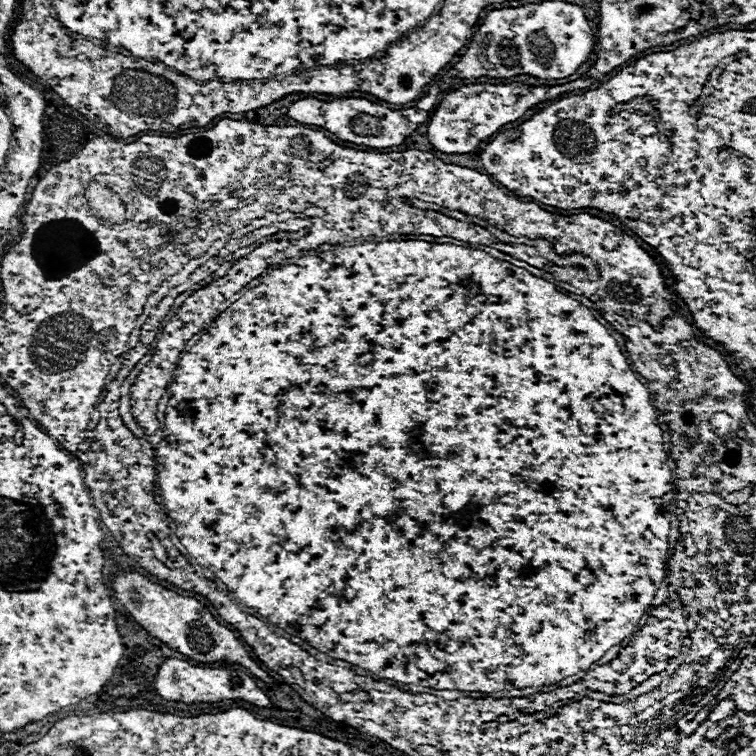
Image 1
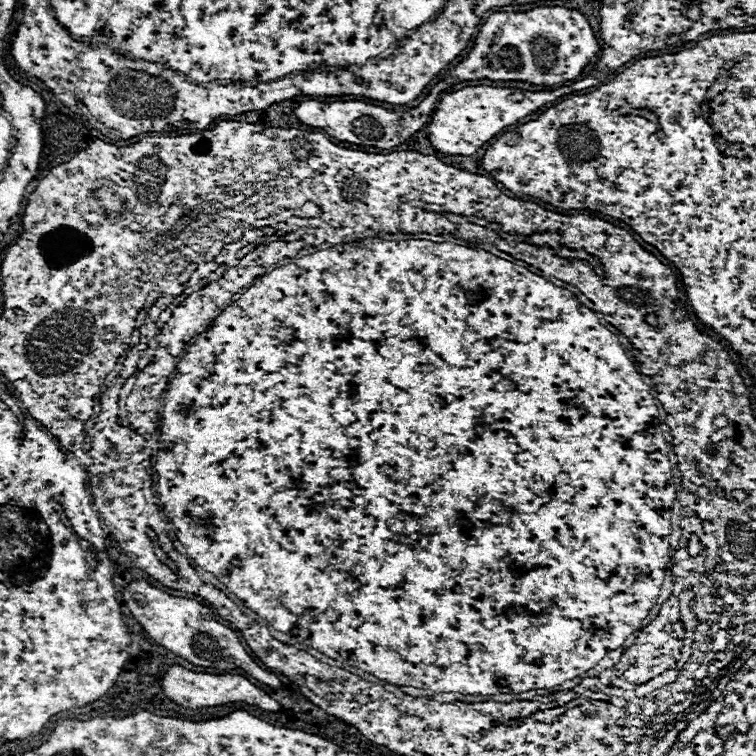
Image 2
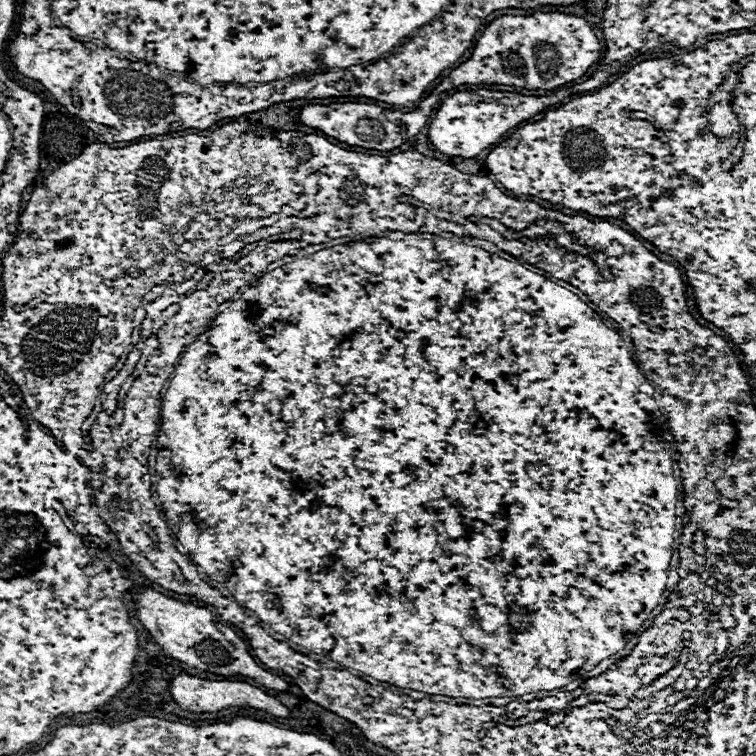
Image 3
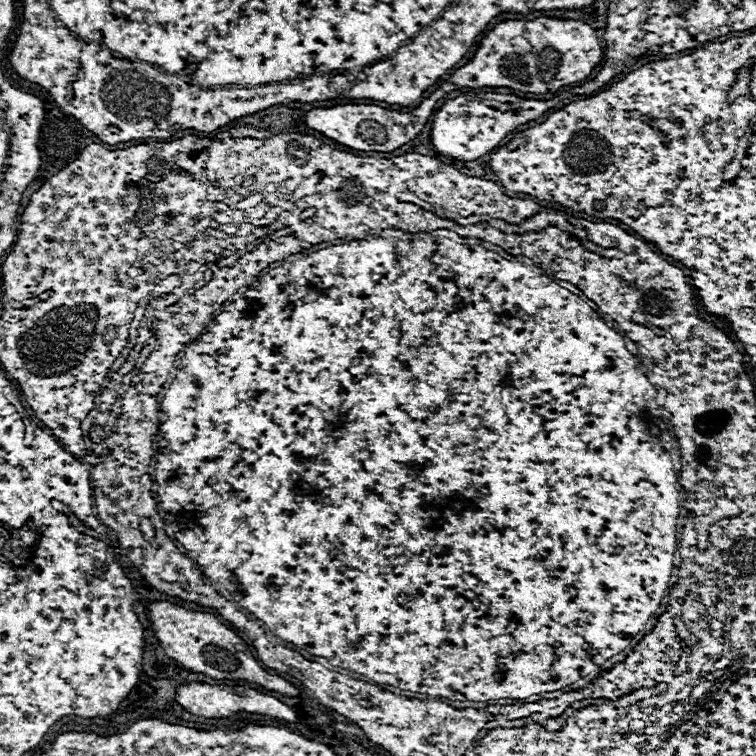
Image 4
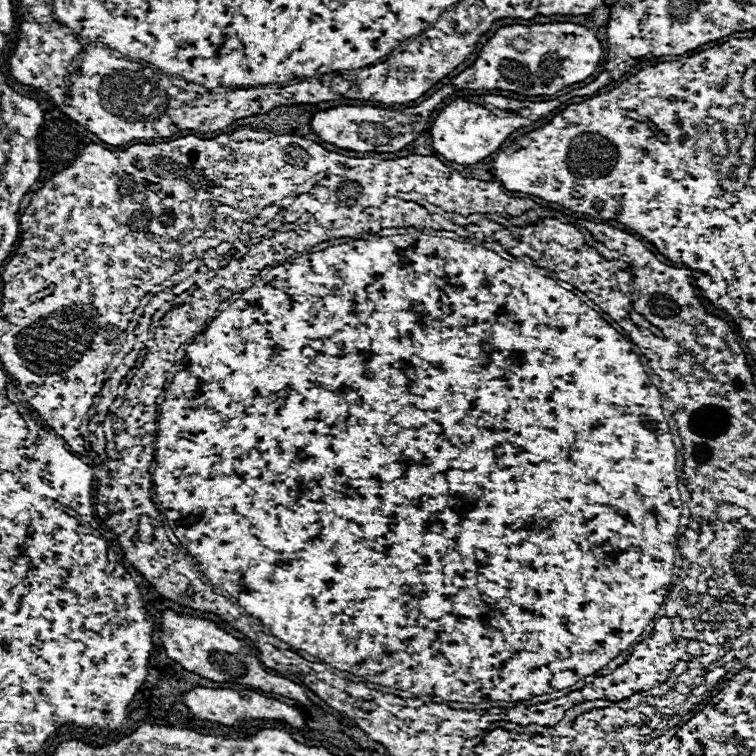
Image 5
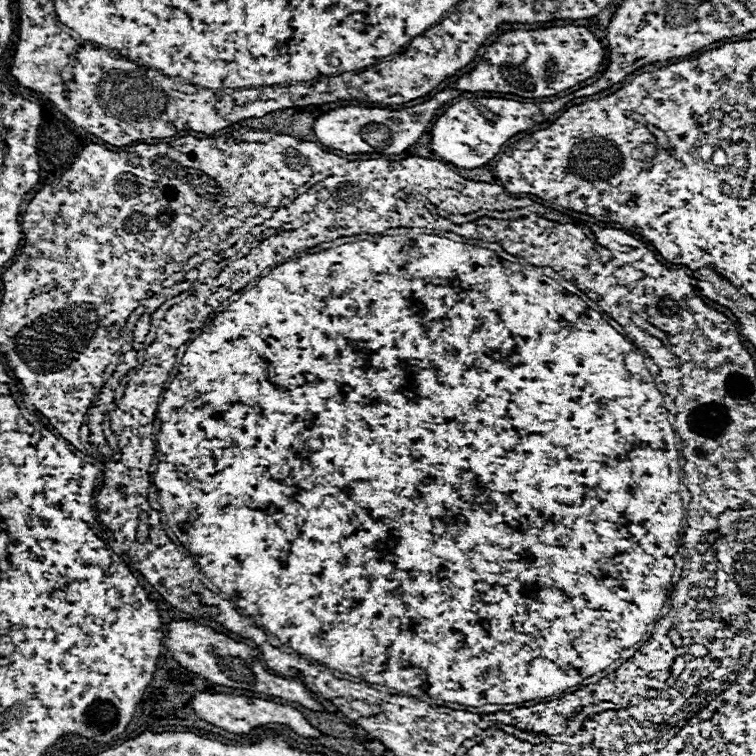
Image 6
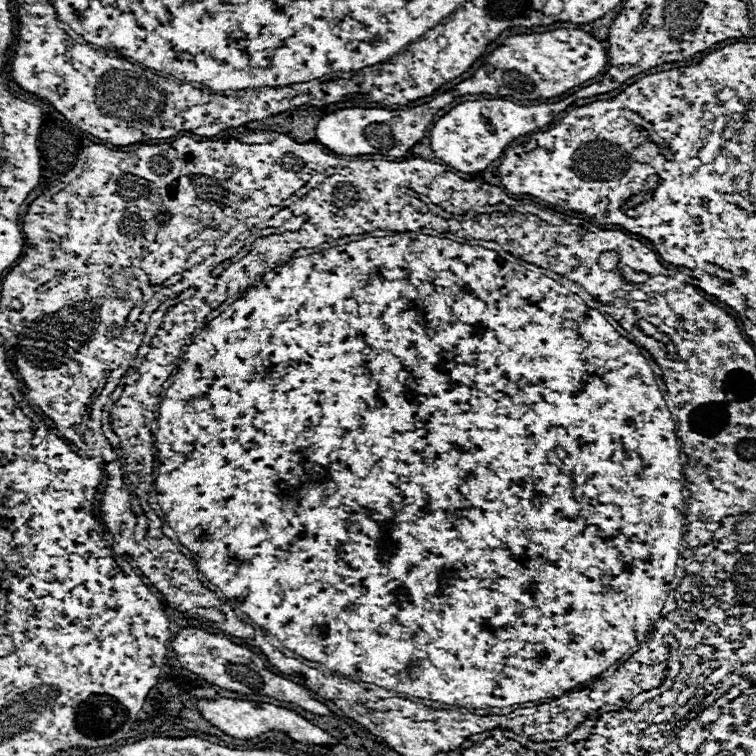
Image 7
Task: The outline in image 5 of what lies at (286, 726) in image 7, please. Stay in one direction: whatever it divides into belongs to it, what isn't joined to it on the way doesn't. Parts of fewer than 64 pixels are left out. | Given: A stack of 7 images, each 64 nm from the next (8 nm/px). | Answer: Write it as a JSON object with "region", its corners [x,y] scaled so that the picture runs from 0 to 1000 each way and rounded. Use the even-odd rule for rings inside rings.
{"region":[[[257,910],[257,913],[243,918],[243,929],[251,937],[251,942],[259,944],[262,950],[280,952],[280,955],[288,955],[288,958],[296,958],[296,960],[320,960],[328,952],[347,952],[347,950],[357,952],[360,950],[360,952],[378,952],[389,963],[405,963],[405,955],[392,937],[386,937],[376,929],[368,929],[362,923],[349,923],[349,921],[344,921],[333,913],[310,915],[310,913],[296,913],[296,910],[288,910],[288,913]]]}

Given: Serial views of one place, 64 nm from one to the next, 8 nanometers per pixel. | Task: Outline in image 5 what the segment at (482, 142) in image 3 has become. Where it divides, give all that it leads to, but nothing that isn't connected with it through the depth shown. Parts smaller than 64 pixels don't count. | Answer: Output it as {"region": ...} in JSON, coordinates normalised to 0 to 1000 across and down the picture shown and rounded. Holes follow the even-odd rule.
{"region":[[[630,127],[630,130],[606,130],[598,138],[593,138],[574,159],[569,177],[571,177],[571,193],[579,204],[587,209],[603,214],[603,217],[632,217],[651,201],[656,201],[664,188],[683,175],[685,169],[701,167],[712,161],[714,156],[725,153],[730,146],[735,146],[743,135],[749,135],[751,127],[741,127],[728,135],[688,135],[680,130],[667,127]]]}

